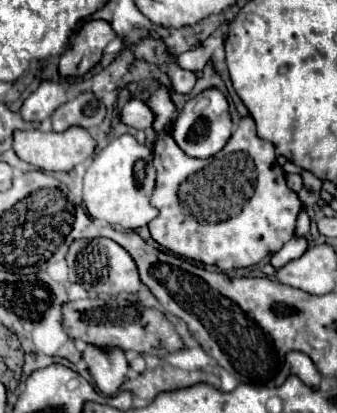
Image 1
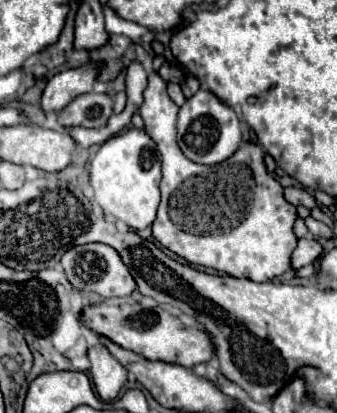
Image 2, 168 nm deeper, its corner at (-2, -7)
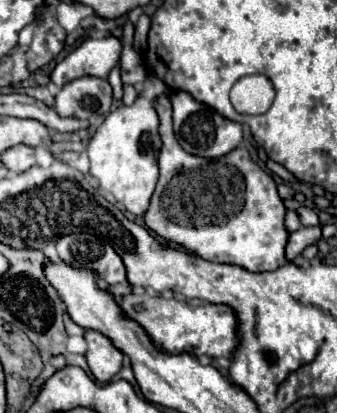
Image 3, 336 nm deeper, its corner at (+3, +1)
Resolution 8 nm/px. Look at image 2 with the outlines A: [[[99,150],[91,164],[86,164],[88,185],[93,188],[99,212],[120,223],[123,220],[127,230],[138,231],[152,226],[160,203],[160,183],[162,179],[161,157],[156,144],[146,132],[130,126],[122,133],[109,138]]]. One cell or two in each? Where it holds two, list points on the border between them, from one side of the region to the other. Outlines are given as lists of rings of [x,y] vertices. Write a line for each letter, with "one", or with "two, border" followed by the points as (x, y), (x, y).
A: one

